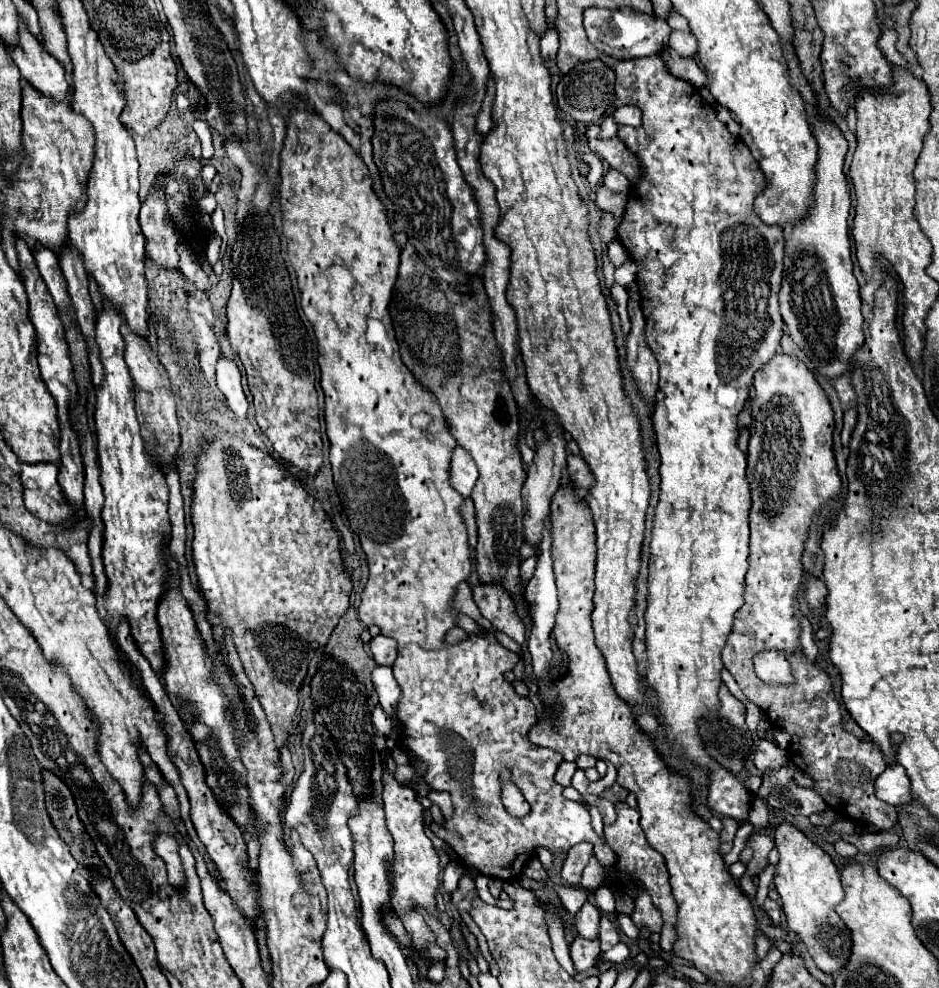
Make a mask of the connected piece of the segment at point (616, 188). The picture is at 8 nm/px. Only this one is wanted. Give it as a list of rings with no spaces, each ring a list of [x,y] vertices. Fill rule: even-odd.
[[[609,169],[601,183],[603,183],[603,187],[607,187],[613,193],[627,193],[627,189],[629,189],[627,177],[623,173],[619,173],[617,169]]]

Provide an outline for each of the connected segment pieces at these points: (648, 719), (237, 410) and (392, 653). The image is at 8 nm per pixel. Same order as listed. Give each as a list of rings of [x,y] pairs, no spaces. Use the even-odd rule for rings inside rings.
[[[639,713],[637,723],[639,723],[639,727],[641,727],[645,733],[653,733],[653,731],[659,727],[659,721],[657,721],[657,717],[655,717],[653,713]]]
[[[219,357],[215,369],[217,369],[217,387],[227,397],[227,405],[239,419],[245,419],[247,399],[241,387],[241,373],[239,373],[237,363],[231,357]]]
[[[377,635],[369,643],[377,665],[391,665],[397,659],[397,641],[385,635]]]

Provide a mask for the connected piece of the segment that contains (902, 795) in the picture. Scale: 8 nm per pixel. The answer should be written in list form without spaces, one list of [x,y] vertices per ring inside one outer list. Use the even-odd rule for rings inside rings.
[[[893,763],[891,767],[887,767],[879,775],[879,779],[875,783],[875,791],[877,791],[877,797],[881,801],[895,807],[910,803],[913,799],[911,781],[899,763]]]

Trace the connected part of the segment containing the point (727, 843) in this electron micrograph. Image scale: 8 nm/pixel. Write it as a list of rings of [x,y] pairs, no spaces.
[[[723,817],[721,821],[723,821],[723,829],[721,829],[721,833],[719,833],[720,852],[727,854],[733,847],[733,841],[737,829],[739,829],[739,821],[735,821],[735,819],[731,819],[731,817]]]

